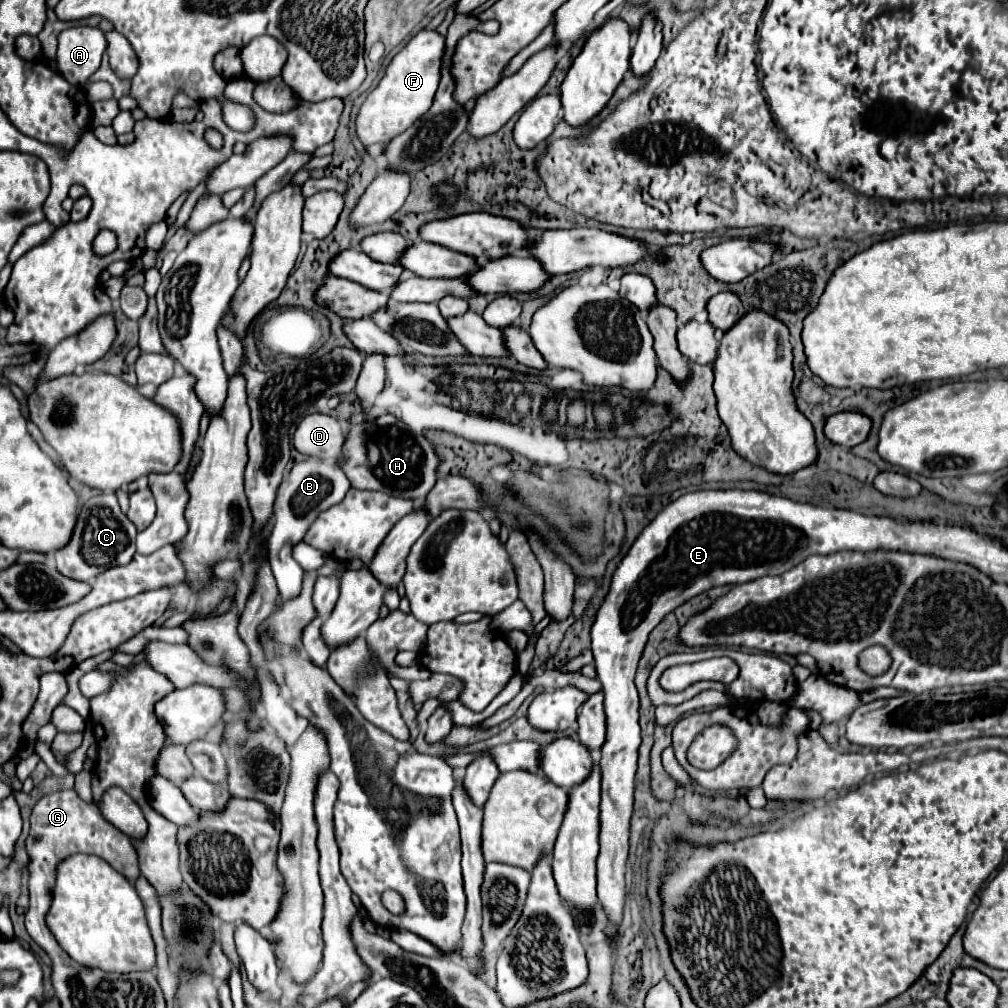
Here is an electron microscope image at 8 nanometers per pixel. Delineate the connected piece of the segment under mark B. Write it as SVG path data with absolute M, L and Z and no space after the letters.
M306 459L300 461L292 467L288 477L282 481L282 487L278 489L278 497L274 503L274 525L272 525L272 535L268 539L268 561L274 573L274 579L278 583L278 591L282 599L294 599L300 595L302 589L302 577L304 569L290 557L292 545L302 541L304 531L316 515L336 503L340 503L350 489L350 481L346 475L332 467L332 463L324 463L320 459Z

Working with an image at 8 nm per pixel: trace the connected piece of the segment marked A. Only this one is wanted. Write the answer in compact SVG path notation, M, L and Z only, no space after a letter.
M70 27L70 29L64 29L58 35L58 57L56 57L58 71L62 73L62 77L70 85L82 87L88 81L88 77L100 67L106 45L108 45L106 35L98 27Z

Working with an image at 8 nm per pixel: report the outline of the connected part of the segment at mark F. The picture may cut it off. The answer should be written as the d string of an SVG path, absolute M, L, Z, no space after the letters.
M422 29L406 43L406 47L400 53L392 57L384 77L380 79L376 89L370 91L356 117L356 135L364 147L370 147L374 143L386 145L396 135L404 133L420 115L424 115L430 109L440 81L442 53L444 37L440 37L436 31Z

